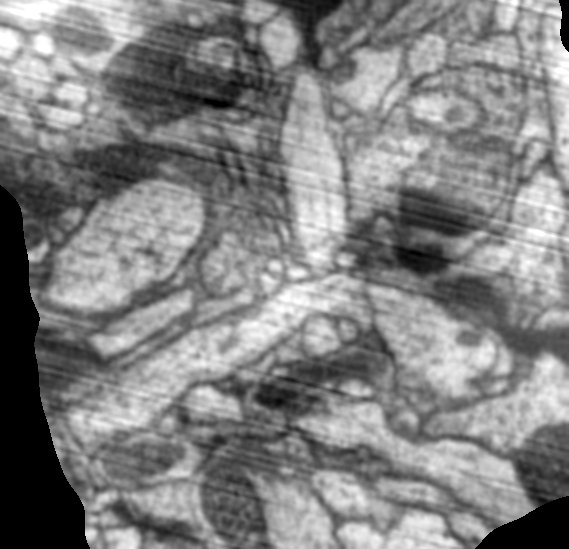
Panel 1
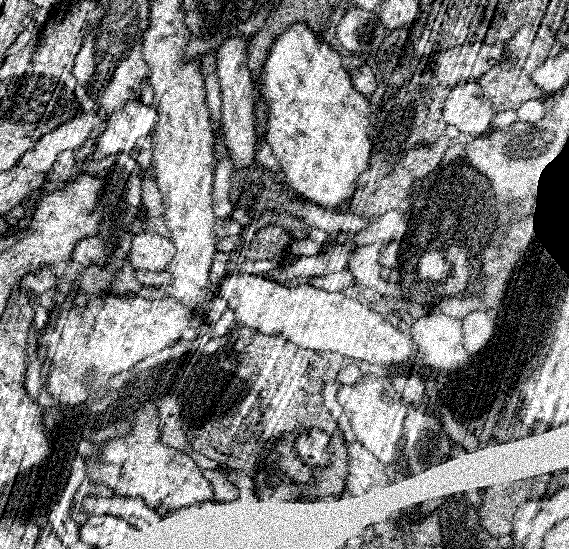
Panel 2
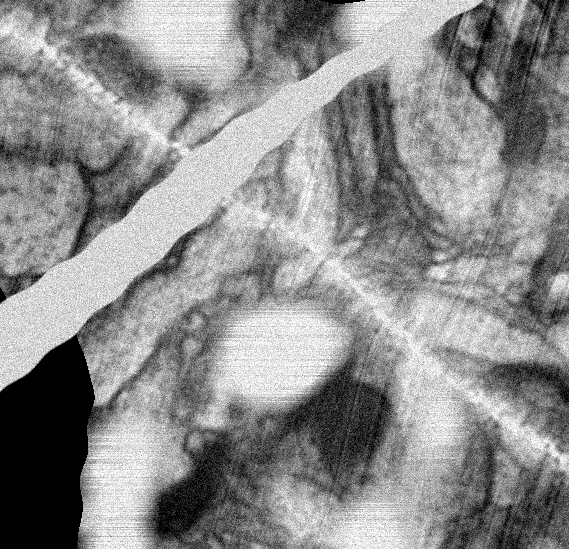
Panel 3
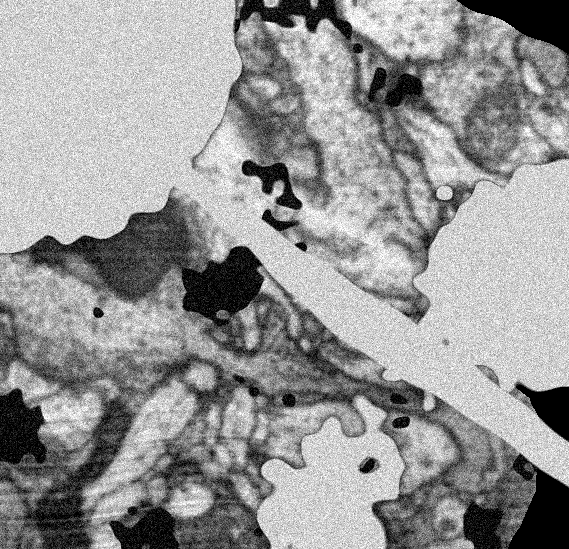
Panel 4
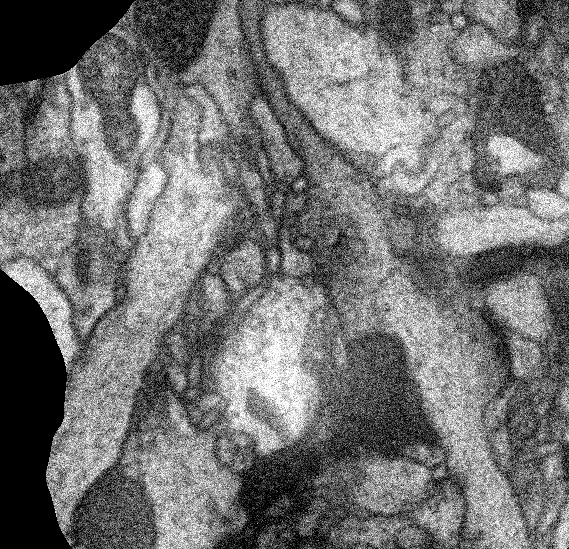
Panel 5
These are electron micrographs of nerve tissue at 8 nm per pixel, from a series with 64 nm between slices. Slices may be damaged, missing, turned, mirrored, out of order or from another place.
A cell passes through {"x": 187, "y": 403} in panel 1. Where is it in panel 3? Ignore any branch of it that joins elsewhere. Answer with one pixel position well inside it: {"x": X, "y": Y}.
{"x": 210, "y": 116}

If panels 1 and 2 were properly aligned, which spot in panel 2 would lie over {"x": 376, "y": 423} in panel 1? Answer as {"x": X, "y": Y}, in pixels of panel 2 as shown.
{"x": 45, "y": 249}

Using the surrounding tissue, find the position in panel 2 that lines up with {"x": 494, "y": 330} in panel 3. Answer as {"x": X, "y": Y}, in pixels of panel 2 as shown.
{"x": 368, "y": 329}

